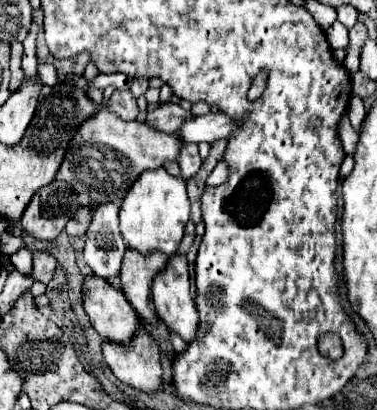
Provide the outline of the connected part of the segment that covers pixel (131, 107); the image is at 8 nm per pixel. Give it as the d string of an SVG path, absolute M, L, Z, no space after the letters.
M114 91L112 97L106 101L108 111L114 111L124 121L134 121L138 117L138 105L130 91Z

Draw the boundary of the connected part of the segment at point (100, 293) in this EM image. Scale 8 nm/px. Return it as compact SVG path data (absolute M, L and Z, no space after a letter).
M94 275L86 277L82 293L84 309L92 327L108 341L130 345L140 321L124 293L108 285L106 279L98 279Z

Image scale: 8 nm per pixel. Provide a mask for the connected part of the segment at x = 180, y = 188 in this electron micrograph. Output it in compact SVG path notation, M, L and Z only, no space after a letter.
M164 167L158 171L142 173L142 179L130 187L130 195L122 201L120 207L120 231L128 247L148 255L154 251L166 253L168 257L176 253L184 225L190 219L190 201L186 195L186 183L180 177L172 177Z

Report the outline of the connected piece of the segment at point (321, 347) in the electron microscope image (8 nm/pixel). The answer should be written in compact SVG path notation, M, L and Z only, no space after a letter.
M324 333L318 339L318 351L328 359L340 359L342 357L342 341L336 333Z

